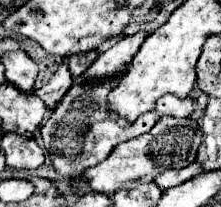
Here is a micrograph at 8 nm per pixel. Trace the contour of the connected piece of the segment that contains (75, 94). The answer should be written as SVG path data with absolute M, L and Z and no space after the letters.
M122 75L94 79L88 83L74 81L72 87L66 91L66 95L52 109L50 119L42 125L40 133L44 149L48 151L52 165L62 177L78 177L86 167L104 161L118 143L148 133L162 115L190 117L196 111L196 101L190 95L186 99L178 99L176 95L164 95L162 99L158 99L154 111L140 115L134 123L126 123L126 119L118 119L118 115L114 115L114 111L110 111L108 107L108 93L114 87L118 87L120 79Z

